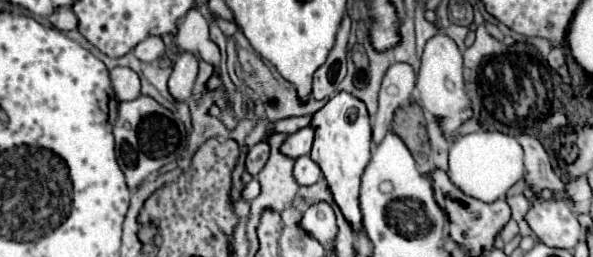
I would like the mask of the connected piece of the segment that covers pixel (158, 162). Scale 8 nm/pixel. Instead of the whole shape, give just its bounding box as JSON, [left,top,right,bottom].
[114,95,186,187]

